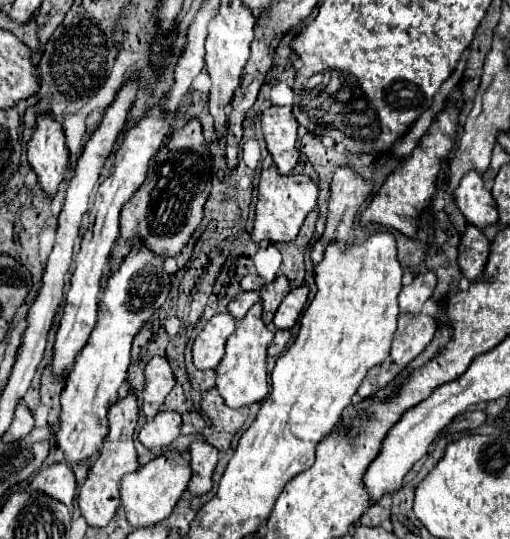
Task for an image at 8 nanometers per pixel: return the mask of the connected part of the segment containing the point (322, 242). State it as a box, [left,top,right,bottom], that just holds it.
[311,168,371,264]

